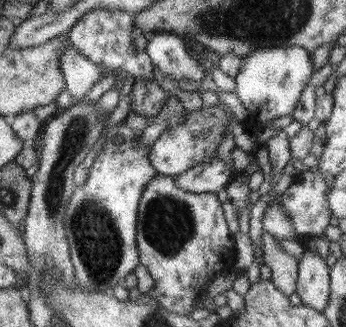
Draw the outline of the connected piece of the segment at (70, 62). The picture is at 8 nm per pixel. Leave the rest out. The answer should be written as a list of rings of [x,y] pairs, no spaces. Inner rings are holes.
[[[73,47],[60,53],[58,67],[64,73],[64,88],[75,98],[75,102],[84,101],[87,91],[103,77],[101,74],[104,72]]]

